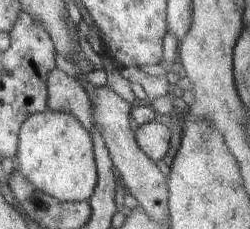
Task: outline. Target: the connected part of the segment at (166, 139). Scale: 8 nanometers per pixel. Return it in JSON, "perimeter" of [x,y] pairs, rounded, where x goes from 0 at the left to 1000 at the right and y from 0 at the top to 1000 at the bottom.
{"perimeter":[[[644,528],[556,546],[536,585],[560,659],[616,707],[656,694],[700,603],[684,555]]]}

